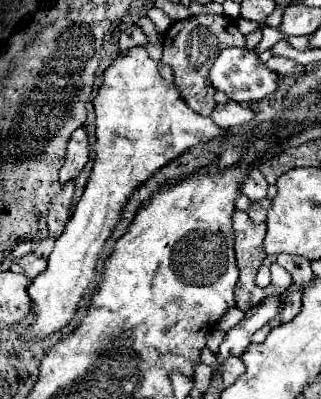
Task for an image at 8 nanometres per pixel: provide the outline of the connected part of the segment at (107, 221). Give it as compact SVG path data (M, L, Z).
M133 47L113 61L103 75L103 85L93 105L97 115L97 159L73 217L67 221L63 235L55 241L47 269L29 285L37 319L27 329L27 339L43 339L71 321L85 289L97 275L103 245L117 225L129 195L155 171L197 143L229 137L227 131L213 125L211 117L201 117L183 103L177 87L159 75L157 63L143 47Z

